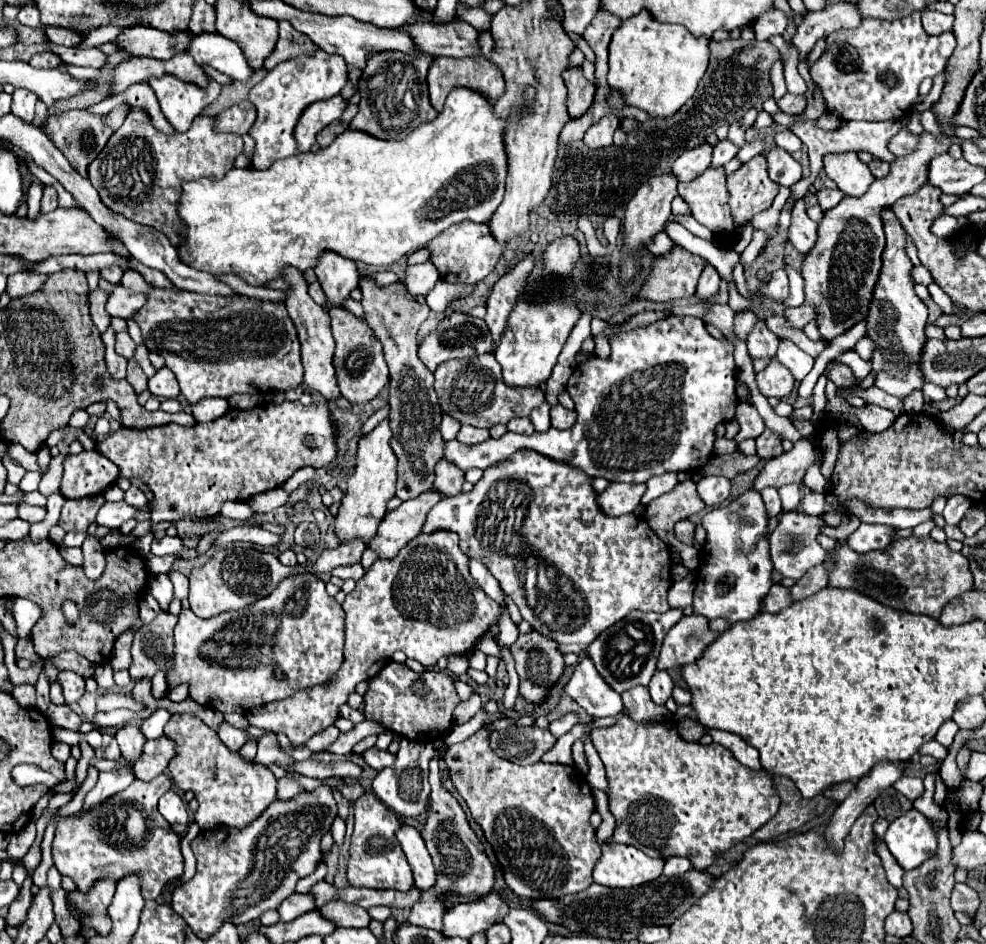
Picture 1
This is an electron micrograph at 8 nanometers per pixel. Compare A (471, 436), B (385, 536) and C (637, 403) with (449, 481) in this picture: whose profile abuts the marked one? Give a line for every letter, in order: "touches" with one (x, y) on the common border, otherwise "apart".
A: apart
B: touches (439, 491)
C: touches (453, 464)

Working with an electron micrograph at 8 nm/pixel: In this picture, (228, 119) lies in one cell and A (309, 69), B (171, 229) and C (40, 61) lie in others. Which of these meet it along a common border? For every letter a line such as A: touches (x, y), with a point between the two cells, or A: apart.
A: touches (255, 114)
B: touches (223, 132)
C: apart

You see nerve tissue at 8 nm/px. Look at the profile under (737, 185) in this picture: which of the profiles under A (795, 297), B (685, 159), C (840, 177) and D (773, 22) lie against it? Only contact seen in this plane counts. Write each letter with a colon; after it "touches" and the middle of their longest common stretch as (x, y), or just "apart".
A: apart
B: apart
C: apart
D: apart

